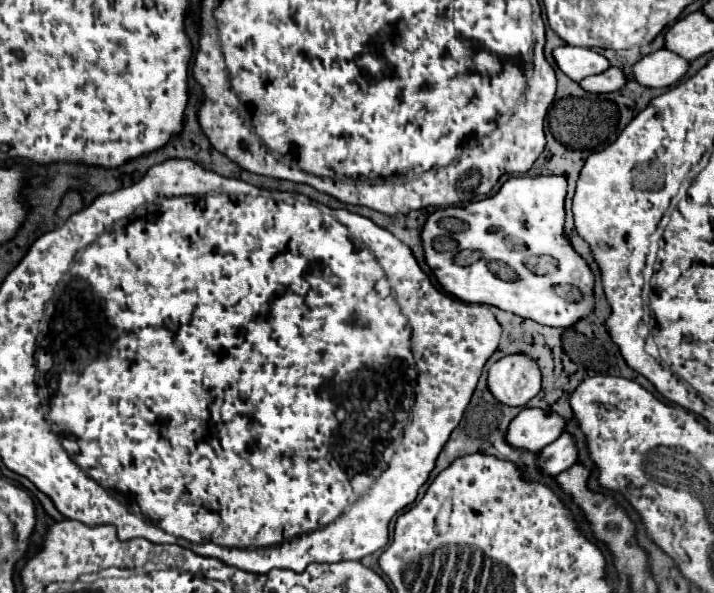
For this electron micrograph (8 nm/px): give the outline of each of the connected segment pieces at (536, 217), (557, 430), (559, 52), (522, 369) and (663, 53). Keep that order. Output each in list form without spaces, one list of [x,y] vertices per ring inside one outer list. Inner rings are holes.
[[[515,176],[509,178],[501,190],[495,196],[489,196],[485,200],[473,202],[465,208],[459,206],[449,206],[449,208],[441,208],[435,210],[423,230],[421,230],[421,246],[425,250],[425,262],[427,266],[435,266],[433,276],[437,278],[437,282],[441,284],[441,288],[449,294],[453,294],[455,298],[463,300],[463,302],[473,302],[473,304],[487,304],[487,306],[495,306],[501,310],[507,310],[511,314],[517,314],[521,318],[529,318],[535,320],[539,324],[545,326],[559,326],[559,328],[569,328],[571,324],[575,324],[579,318],[587,316],[593,308],[593,274],[589,270],[589,266],[585,264],[585,260],[571,248],[565,232],[563,232],[563,218],[565,218],[565,178],[561,176],[537,176],[537,178],[527,178],[527,176]],[[459,250],[477,250],[483,254],[481,260],[469,264],[469,266],[459,266],[453,262],[455,252]],[[531,254],[549,254],[557,260],[557,272],[553,274],[545,274],[545,276],[537,276],[531,270],[527,270],[523,266],[523,260],[527,260]],[[489,262],[503,262],[505,266],[509,266],[515,272],[513,280],[503,280],[499,276],[495,276],[489,270]],[[555,284],[571,284],[579,290],[579,298],[577,300],[565,300],[561,296],[557,296],[553,292]]]
[[[523,408],[511,420],[505,438],[515,448],[537,454],[561,436],[563,426],[565,420],[555,412],[545,412],[541,408]]]
[[[559,46],[553,50],[553,58],[565,76],[571,80],[579,82],[585,76],[593,76],[599,72],[605,72],[609,68],[609,60],[597,54],[595,50],[589,48],[579,48],[579,46]]]
[[[511,354],[489,368],[489,392],[505,406],[525,406],[541,390],[541,372],[525,354]]]
[[[663,48],[649,56],[643,56],[639,62],[633,64],[631,72],[635,82],[645,88],[667,88],[679,82],[687,68],[687,60]]]

